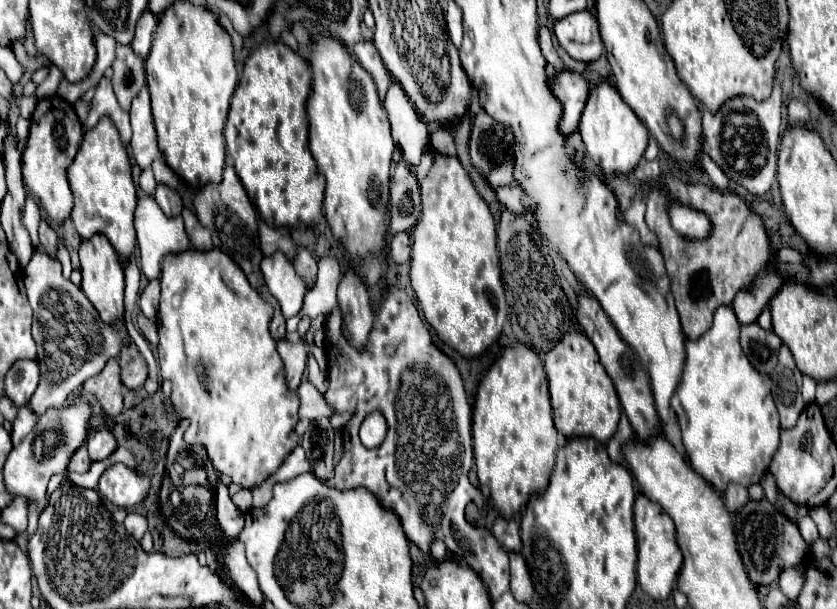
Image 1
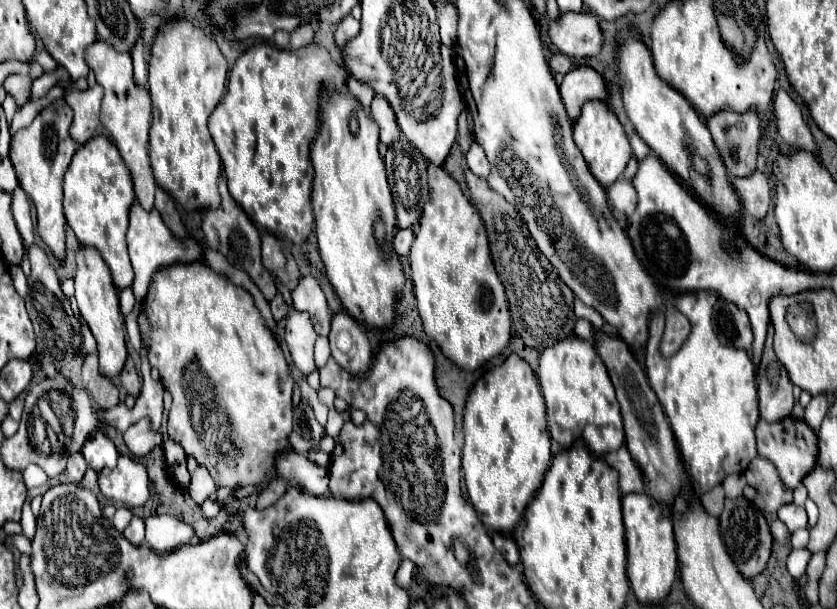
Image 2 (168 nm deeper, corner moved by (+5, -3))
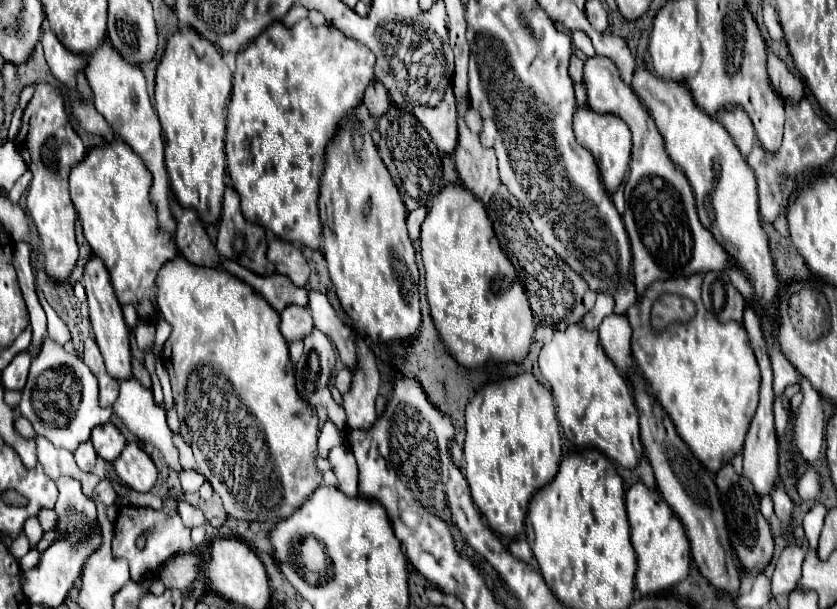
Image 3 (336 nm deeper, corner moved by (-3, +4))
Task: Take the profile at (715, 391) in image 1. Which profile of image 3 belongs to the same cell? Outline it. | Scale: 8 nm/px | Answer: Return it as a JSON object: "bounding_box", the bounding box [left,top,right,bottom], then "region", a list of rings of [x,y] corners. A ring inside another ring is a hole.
{"bounding_box":[626,274,760,472],"region":[[[694,274],[690,278],[668,280],[664,284],[656,282],[644,294],[642,302],[636,302],[626,314],[632,326],[632,354],[638,364],[638,370],[646,376],[654,396],[662,404],[662,408],[670,414],[680,438],[688,444],[694,456],[710,470],[718,472],[724,464],[728,464],[736,454],[742,452],[744,440],[758,408],[758,390],[760,390],[760,368],[750,346],[750,338],[740,324],[720,324],[714,316],[708,316],[708,310],[702,304],[702,276]],[[662,292],[672,292],[690,298],[696,304],[696,318],[688,324],[676,324],[666,328],[660,336],[656,336],[650,328],[650,310],[656,298]]]}

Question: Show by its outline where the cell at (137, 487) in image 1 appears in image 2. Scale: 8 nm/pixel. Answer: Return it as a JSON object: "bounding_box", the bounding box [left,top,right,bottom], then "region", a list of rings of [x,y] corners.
{"bounding_box":[98,455,150,507],"region":[[[126,455],[118,457],[116,469],[100,471],[98,483],[104,497],[128,507],[140,507],[150,497],[148,473],[144,465],[136,463]]]}

